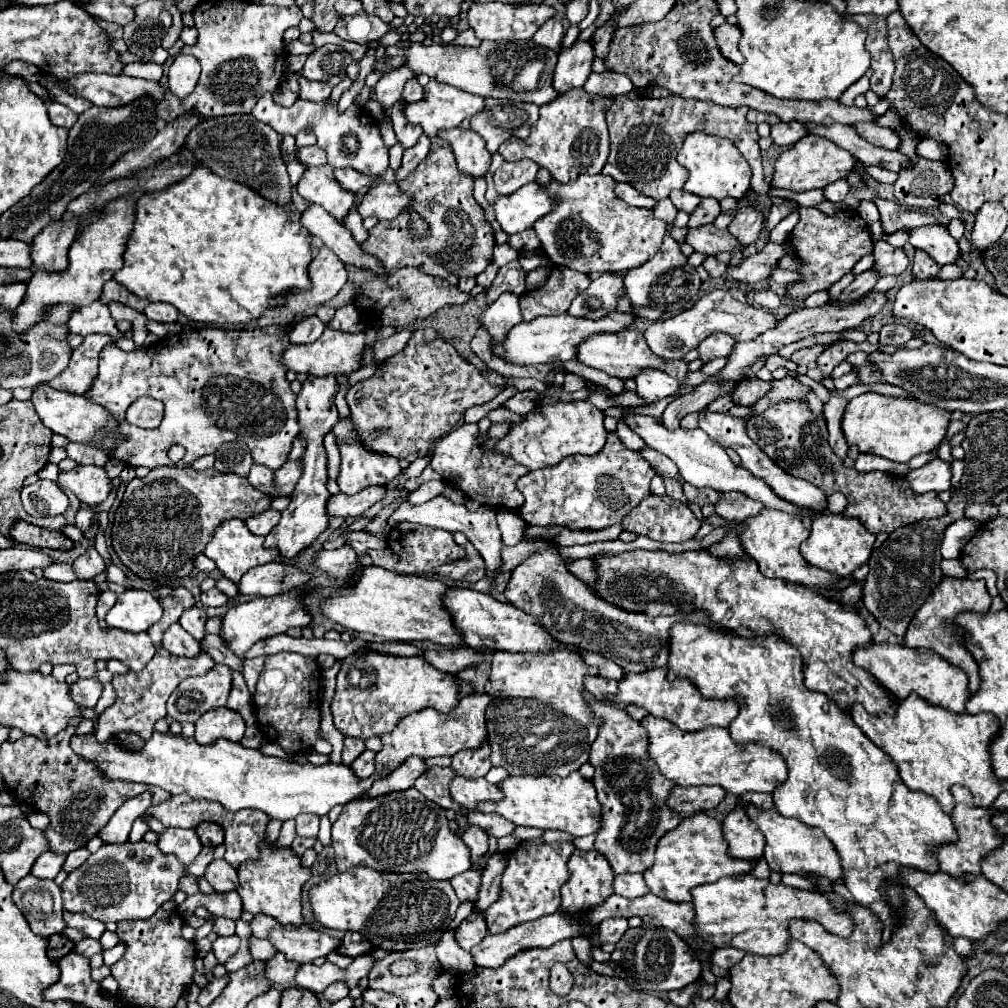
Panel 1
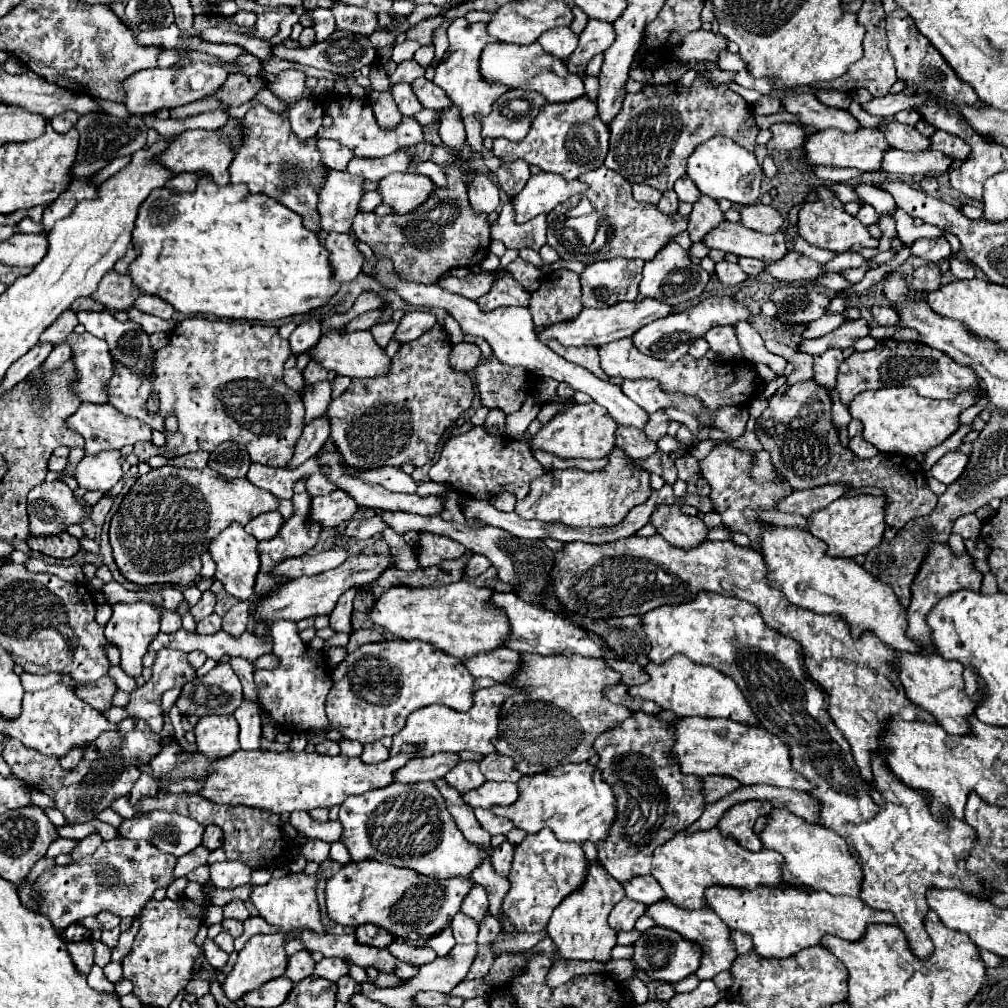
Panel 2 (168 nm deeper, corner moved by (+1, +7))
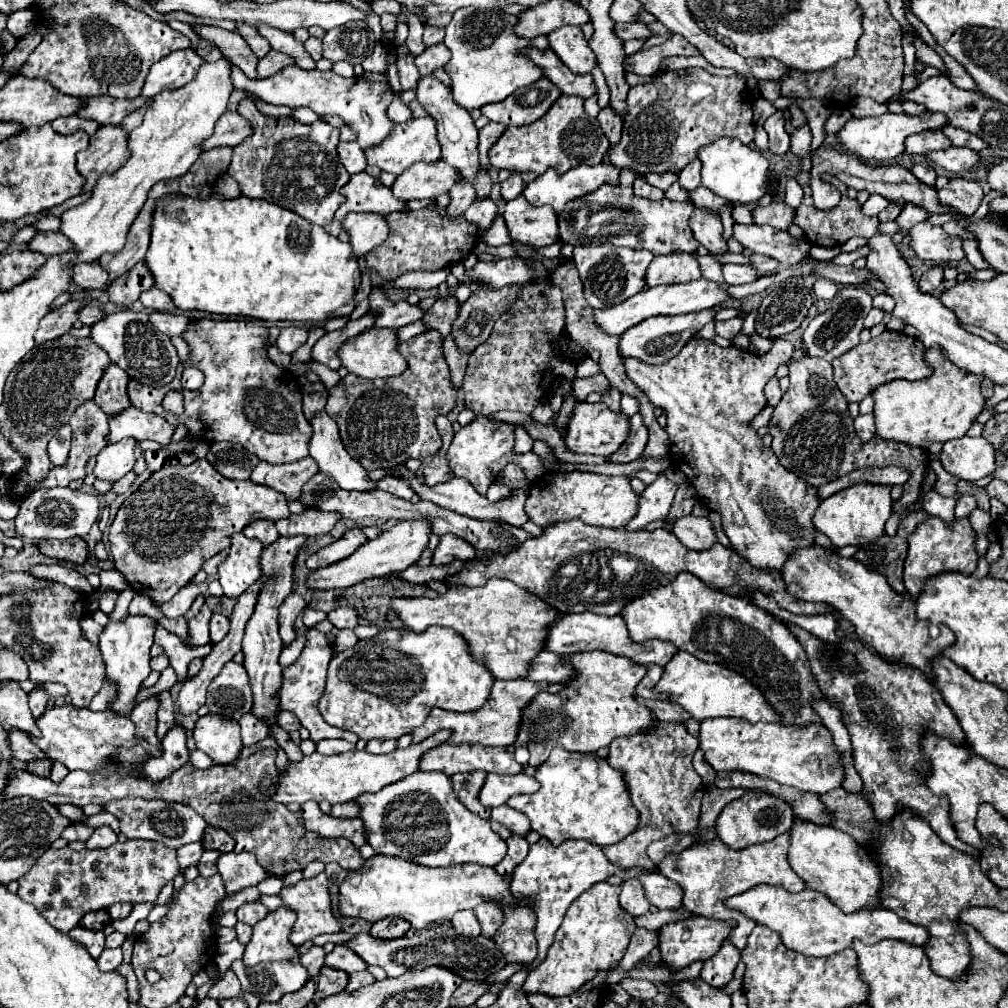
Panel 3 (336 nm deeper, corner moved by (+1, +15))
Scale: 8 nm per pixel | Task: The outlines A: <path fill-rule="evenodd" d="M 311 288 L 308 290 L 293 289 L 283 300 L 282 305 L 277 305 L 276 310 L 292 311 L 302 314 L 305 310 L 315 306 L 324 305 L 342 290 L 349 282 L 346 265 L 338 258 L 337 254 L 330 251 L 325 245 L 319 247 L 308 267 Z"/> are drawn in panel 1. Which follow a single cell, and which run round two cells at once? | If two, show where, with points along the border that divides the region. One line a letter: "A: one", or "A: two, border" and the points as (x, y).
A: one

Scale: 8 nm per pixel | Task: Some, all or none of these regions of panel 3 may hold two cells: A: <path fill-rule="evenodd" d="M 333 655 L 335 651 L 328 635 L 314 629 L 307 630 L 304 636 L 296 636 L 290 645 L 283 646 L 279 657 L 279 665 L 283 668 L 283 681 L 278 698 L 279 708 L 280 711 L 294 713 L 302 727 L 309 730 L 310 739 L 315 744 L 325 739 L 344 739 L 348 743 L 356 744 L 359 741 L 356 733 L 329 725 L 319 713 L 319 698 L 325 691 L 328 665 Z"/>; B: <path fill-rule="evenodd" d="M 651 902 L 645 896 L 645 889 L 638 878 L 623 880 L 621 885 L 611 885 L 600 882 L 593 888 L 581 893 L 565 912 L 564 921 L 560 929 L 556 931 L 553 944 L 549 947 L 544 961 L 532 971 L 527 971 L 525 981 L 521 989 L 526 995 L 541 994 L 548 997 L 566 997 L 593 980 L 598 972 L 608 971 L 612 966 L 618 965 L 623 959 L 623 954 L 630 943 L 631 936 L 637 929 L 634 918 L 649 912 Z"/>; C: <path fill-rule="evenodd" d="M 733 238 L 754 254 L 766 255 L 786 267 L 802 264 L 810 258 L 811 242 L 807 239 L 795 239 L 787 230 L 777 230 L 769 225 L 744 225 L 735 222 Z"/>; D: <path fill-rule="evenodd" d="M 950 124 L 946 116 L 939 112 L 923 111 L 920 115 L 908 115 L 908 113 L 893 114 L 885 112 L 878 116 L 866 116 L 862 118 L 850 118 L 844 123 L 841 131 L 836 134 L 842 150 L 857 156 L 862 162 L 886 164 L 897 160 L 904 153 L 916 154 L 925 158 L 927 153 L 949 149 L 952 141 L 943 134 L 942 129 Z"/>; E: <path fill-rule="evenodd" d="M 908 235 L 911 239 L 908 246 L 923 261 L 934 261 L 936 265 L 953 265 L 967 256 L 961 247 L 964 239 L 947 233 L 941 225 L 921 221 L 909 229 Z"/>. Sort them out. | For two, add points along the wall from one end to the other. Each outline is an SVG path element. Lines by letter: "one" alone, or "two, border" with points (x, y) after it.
A: two, border (304, 636), (305, 642), (300, 655), (289, 666), (283, 668)
B: two, border (621, 885), (619, 891), (620, 906), (634, 917)
C: one
D: two, border (941, 130), (927, 129), (911, 134), (904, 141), (906, 150)
E: one

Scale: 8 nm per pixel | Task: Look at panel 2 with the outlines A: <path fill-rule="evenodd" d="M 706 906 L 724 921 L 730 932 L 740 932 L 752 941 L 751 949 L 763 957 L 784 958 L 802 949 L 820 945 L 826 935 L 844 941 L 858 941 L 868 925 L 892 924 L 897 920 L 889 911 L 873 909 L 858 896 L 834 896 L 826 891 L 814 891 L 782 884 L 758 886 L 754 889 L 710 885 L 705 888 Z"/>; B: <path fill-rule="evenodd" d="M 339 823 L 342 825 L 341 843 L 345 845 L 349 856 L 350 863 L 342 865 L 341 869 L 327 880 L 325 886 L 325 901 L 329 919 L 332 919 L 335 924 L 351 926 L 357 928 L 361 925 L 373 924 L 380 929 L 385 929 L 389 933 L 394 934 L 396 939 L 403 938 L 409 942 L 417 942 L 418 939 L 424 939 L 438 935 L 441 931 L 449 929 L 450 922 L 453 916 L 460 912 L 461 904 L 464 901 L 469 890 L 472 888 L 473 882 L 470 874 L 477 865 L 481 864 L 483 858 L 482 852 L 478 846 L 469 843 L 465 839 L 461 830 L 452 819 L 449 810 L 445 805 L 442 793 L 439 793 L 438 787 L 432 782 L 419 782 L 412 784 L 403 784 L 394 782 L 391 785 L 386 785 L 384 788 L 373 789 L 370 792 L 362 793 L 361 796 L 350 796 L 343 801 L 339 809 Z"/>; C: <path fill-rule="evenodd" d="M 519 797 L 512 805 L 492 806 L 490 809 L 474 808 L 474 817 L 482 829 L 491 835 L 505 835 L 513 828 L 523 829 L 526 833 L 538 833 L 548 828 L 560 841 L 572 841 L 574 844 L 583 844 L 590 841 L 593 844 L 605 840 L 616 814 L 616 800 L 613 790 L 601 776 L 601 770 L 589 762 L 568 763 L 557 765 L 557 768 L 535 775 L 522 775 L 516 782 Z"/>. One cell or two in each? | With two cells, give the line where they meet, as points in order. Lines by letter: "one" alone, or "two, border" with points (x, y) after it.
A: one
B: two, border (351, 861), (374, 859), (399, 867), (413, 868), (433, 877), (469, 877)
C: two, border (489, 809), (495, 814), (505, 816), (514, 827)

